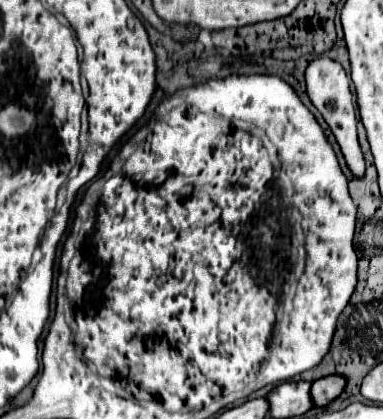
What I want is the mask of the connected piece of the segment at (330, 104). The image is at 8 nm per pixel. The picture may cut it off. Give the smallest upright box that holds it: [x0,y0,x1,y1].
[306,57,366,177]

